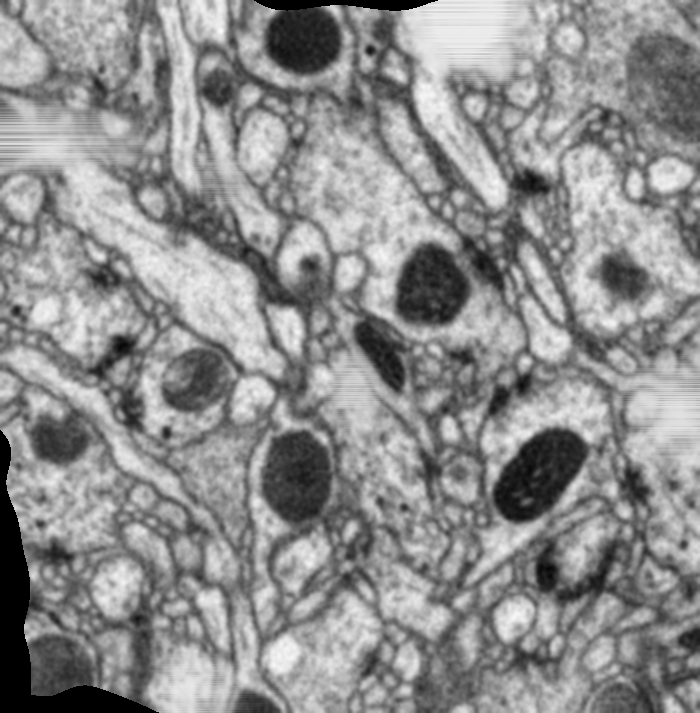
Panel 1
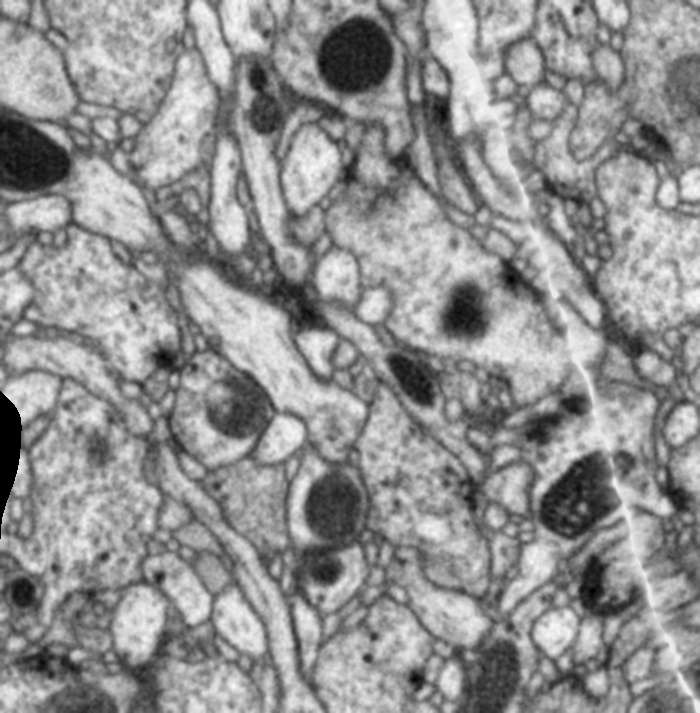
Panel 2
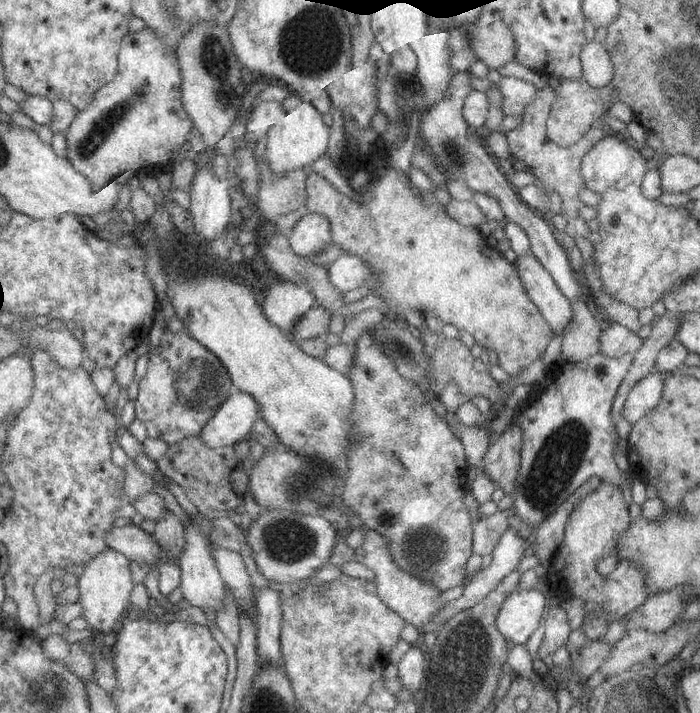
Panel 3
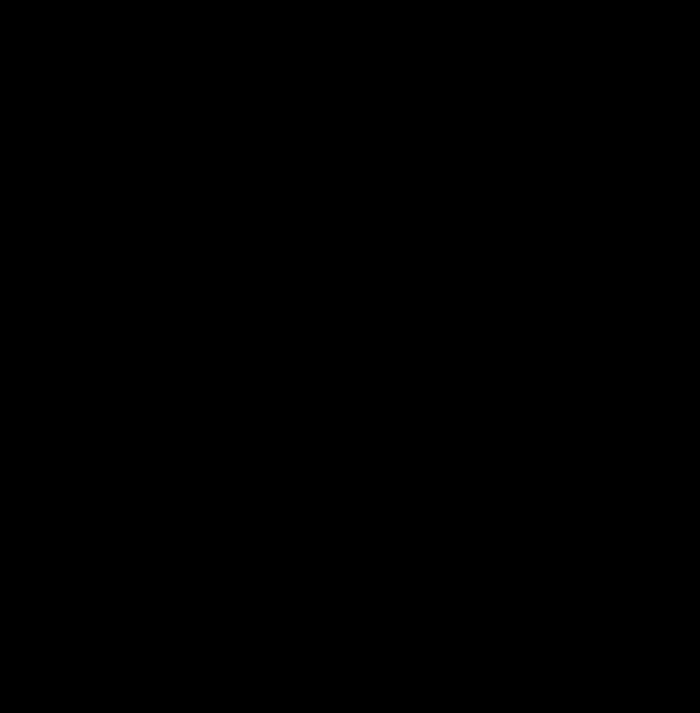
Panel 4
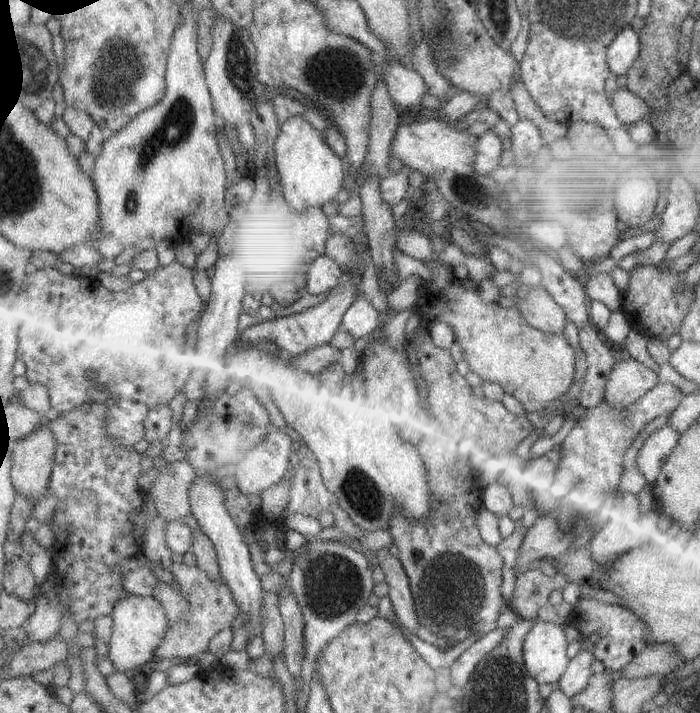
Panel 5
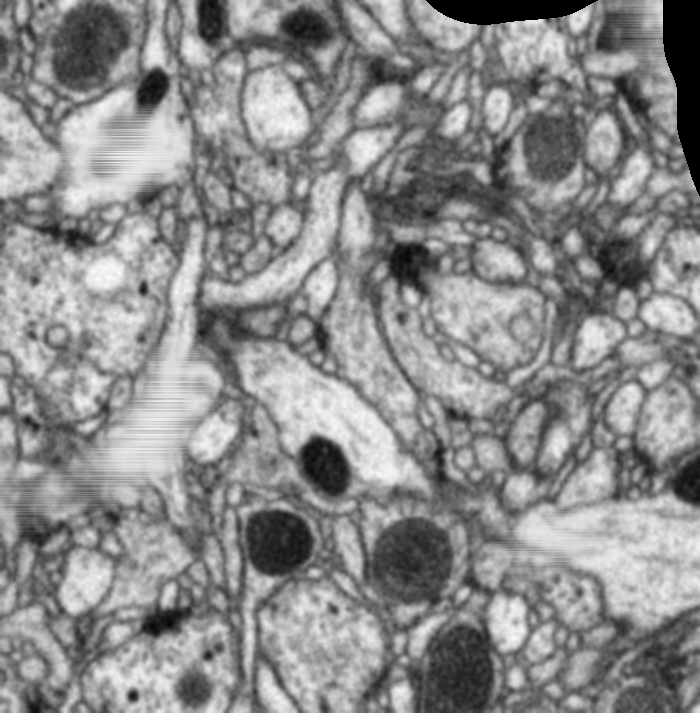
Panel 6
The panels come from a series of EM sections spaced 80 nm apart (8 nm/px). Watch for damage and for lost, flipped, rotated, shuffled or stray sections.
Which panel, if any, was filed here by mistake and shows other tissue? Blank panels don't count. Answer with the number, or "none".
none

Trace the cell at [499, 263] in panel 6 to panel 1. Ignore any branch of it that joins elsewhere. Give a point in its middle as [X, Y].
[553, 345]

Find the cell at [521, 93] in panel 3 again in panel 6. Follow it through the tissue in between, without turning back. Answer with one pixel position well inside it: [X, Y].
[499, 104]

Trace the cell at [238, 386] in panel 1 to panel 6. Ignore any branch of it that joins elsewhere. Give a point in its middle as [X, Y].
[218, 432]

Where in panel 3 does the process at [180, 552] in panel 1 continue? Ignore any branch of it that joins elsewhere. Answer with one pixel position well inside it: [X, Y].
[170, 531]

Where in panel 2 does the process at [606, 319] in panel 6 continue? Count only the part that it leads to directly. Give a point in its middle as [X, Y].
[651, 366]

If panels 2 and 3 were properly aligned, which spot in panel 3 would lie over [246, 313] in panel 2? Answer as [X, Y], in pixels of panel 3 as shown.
[219, 283]

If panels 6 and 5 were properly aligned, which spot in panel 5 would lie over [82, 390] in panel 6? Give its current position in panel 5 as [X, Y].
[118, 422]

